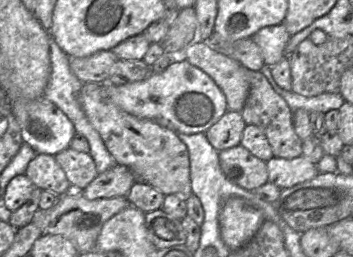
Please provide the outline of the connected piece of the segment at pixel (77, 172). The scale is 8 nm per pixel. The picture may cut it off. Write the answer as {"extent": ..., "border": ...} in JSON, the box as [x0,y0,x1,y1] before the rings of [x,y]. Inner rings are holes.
{"extent":[56,147,98,192],"border":[[[71,147],[57,153],[56,162],[63,169],[71,188],[81,192],[98,175],[89,153],[78,152]]]}

